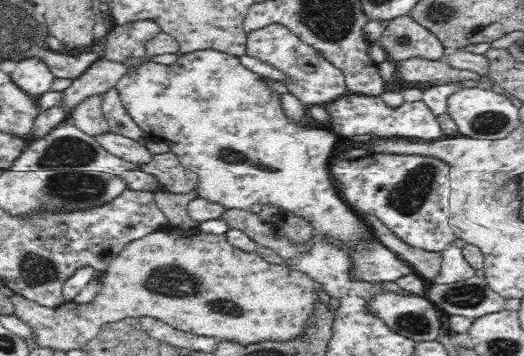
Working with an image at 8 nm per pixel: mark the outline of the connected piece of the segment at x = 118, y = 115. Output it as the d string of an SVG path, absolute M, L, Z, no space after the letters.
M113 87L102 97L102 113L109 123L109 131L136 140L146 147L149 140L124 108L117 89Z

